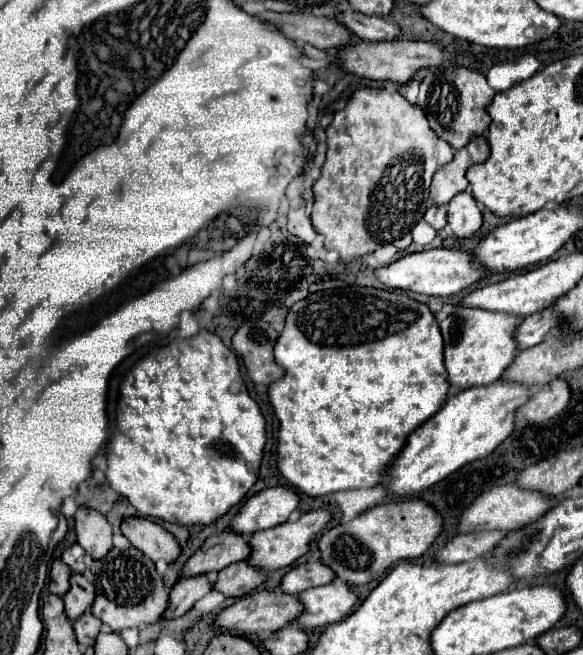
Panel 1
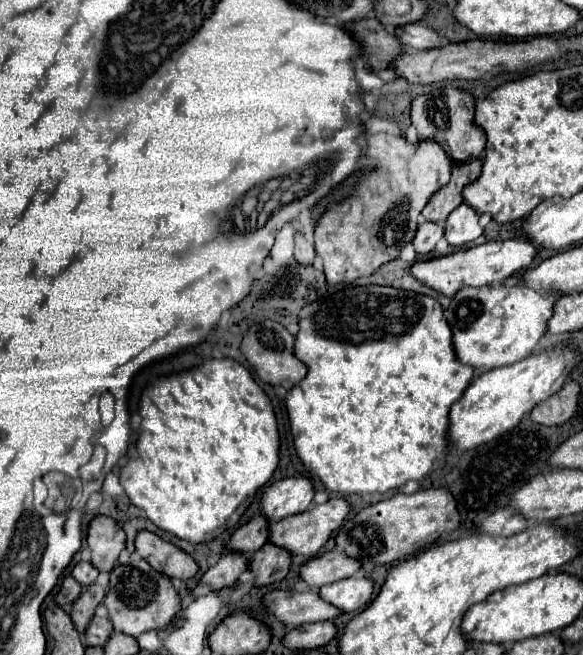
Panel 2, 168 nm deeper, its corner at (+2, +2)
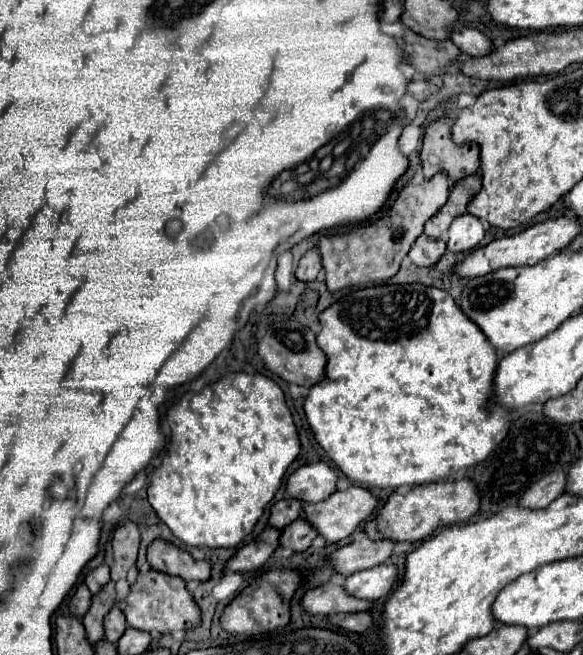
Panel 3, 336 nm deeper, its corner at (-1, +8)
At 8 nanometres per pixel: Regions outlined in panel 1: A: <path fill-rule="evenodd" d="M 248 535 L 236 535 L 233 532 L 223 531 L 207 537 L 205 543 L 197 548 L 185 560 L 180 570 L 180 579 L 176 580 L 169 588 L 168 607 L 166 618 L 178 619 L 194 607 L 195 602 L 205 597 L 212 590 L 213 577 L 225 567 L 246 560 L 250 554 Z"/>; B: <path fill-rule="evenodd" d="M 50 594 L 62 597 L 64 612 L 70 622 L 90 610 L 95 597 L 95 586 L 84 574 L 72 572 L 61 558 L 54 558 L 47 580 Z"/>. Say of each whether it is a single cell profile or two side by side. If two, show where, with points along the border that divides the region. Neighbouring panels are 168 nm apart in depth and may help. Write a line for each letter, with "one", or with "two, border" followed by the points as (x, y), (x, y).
A: two, border (180, 578), (204, 574), (212, 579)
B: two, border (72, 572), (68, 578), (68, 589), (62, 596)

